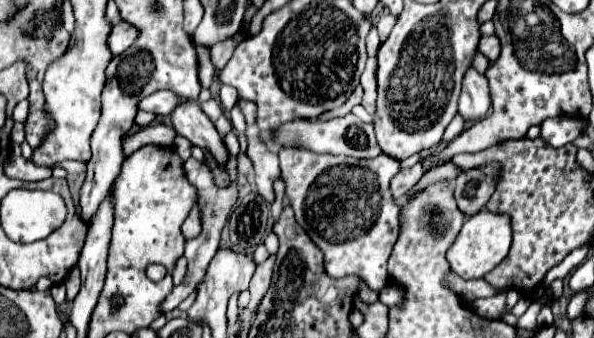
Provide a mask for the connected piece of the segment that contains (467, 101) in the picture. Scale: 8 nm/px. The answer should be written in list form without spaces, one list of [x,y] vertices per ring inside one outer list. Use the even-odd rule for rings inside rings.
[[[469,68],[463,76],[463,88],[459,98],[459,114],[465,120],[483,118],[489,110],[491,94],[487,86],[487,78],[479,74],[475,68]]]

